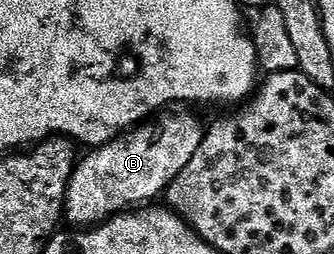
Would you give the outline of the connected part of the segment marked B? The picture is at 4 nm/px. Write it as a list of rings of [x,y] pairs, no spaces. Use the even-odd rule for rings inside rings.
[[[176,110],[173,116],[164,116],[168,114],[160,114],[155,118],[149,119],[147,122],[127,131],[122,136],[116,137],[116,139],[106,142],[101,148],[91,149],[87,153],[88,157],[81,159],[77,163],[76,169],[72,172],[72,177],[68,183],[68,189],[66,190],[66,198],[64,199],[64,220],[67,223],[72,223],[69,225],[75,226],[80,230],[87,230],[95,225],[103,224],[105,220],[112,219],[113,216],[118,216],[122,212],[127,212],[129,210],[135,210],[141,206],[151,205],[153,202],[165,195],[170,185],[174,182],[174,178],[178,178],[178,174],[182,174],[182,170],[186,170],[186,165],[190,163],[190,158],[194,158],[194,154],[198,151],[198,146],[202,146],[202,138],[206,131],[205,125],[199,124],[194,117],[191,116],[191,111],[188,110]]]

